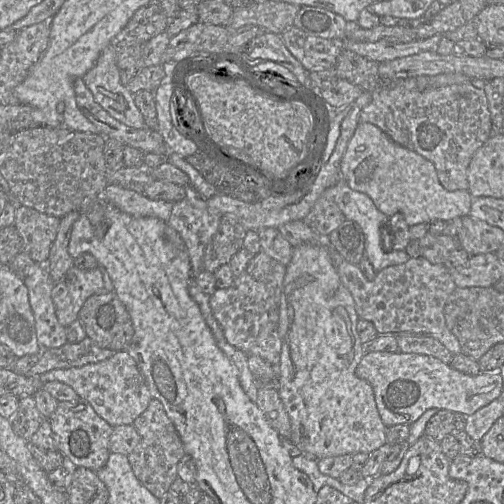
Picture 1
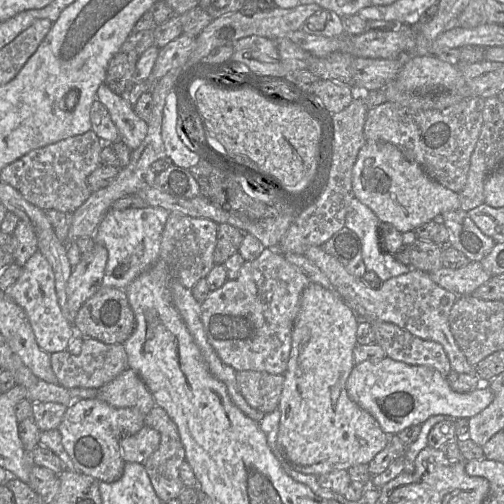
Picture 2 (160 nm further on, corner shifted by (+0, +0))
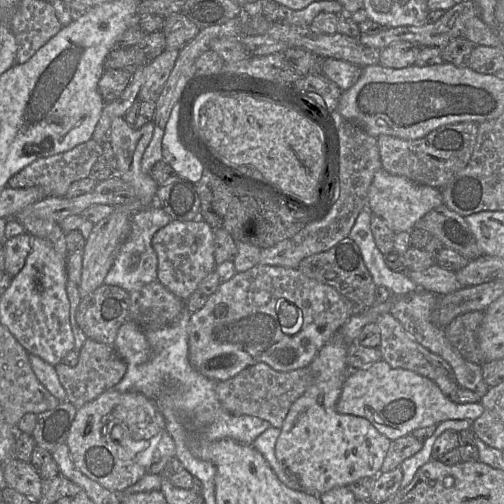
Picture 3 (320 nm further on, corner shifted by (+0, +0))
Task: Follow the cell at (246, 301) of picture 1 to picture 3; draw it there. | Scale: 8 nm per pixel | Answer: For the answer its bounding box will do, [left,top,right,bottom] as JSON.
[188,264,363,382]

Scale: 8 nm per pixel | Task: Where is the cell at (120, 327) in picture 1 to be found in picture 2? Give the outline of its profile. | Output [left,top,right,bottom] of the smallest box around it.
[73,287,134,344]

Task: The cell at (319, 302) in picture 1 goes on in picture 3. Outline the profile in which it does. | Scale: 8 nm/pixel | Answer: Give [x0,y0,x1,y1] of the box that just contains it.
[275,333,391,496]

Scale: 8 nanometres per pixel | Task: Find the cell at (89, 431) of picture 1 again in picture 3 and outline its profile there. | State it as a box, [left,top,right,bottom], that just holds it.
[66,389,166,494]

